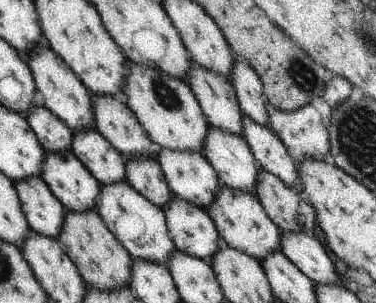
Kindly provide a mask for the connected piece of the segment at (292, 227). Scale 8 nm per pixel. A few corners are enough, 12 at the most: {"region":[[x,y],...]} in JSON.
{"region":[[258,167],[253,194],[279,231],[311,233],[314,212]]}

